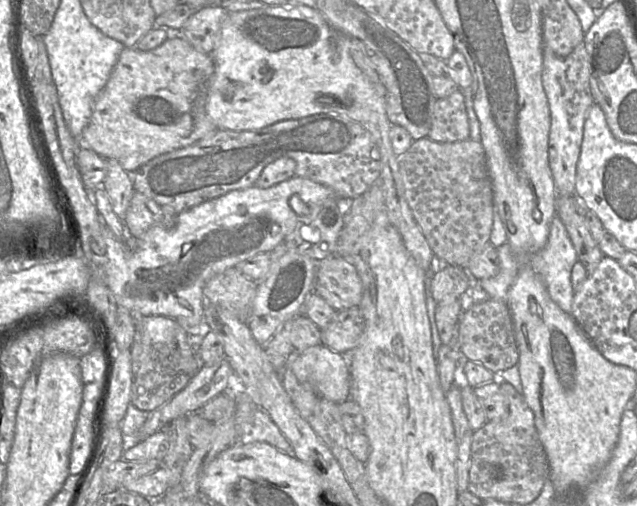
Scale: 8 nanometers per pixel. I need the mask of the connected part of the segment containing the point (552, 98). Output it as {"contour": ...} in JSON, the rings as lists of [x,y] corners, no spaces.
{"contour":[[[584,42],[568,56],[559,57],[544,50],[542,85],[550,110],[548,160],[558,195],[575,194],[577,163],[583,140],[584,123],[594,104],[590,87],[590,64]]]}

